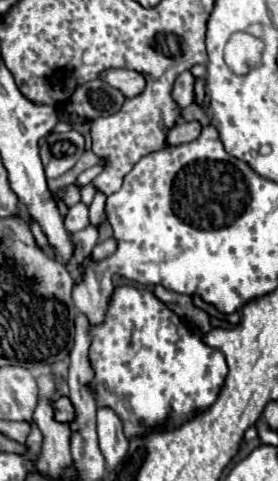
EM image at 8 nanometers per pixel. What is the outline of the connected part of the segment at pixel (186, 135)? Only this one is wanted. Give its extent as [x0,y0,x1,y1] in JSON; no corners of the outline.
[168,122,200,146]

